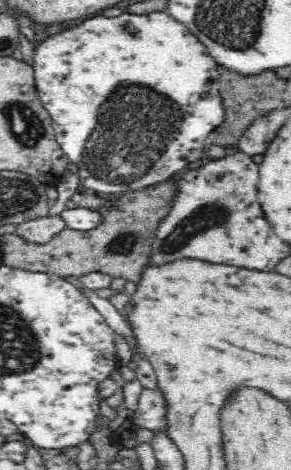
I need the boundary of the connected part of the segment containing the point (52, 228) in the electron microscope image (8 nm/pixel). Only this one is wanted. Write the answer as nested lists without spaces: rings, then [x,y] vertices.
[[[47,215],[16,225],[16,235],[23,236],[31,243],[48,243],[54,235],[69,230],[67,220],[60,215]]]

